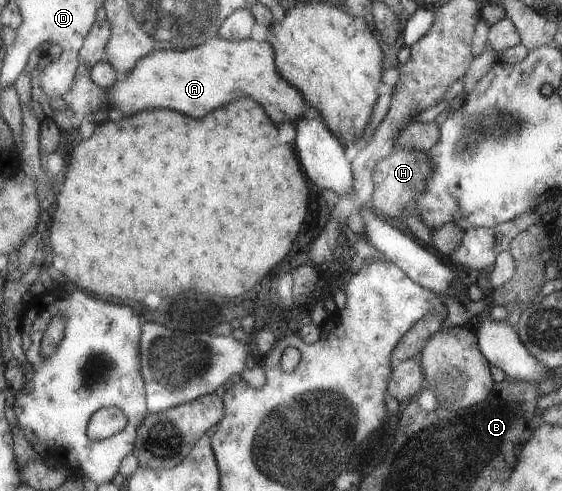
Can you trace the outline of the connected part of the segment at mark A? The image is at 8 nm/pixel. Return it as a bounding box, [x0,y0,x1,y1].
[106,36,306,122]

